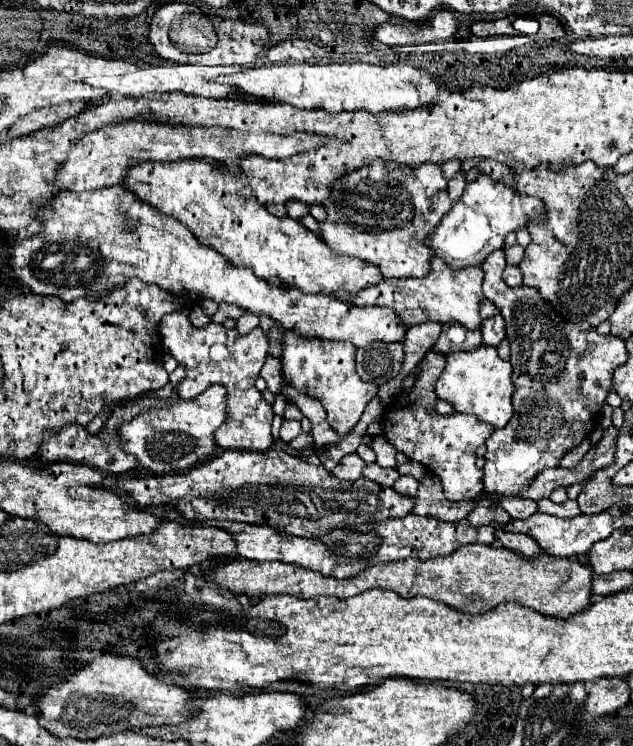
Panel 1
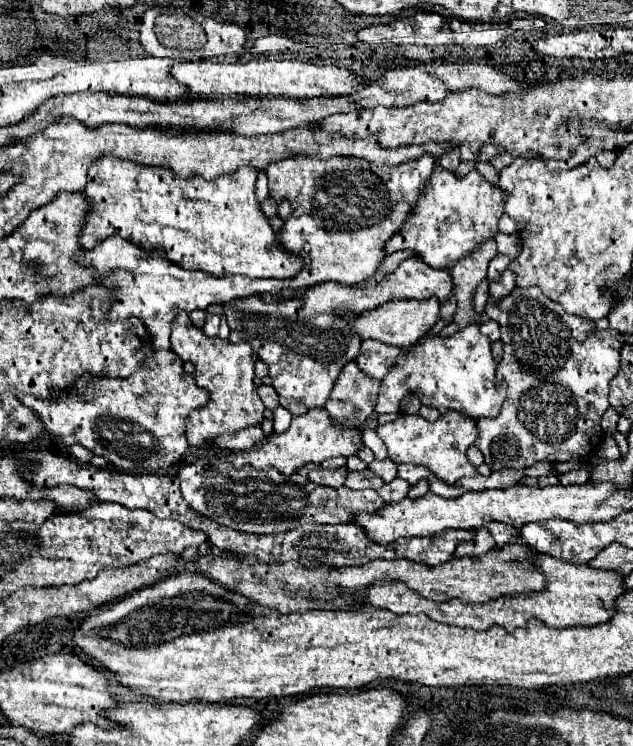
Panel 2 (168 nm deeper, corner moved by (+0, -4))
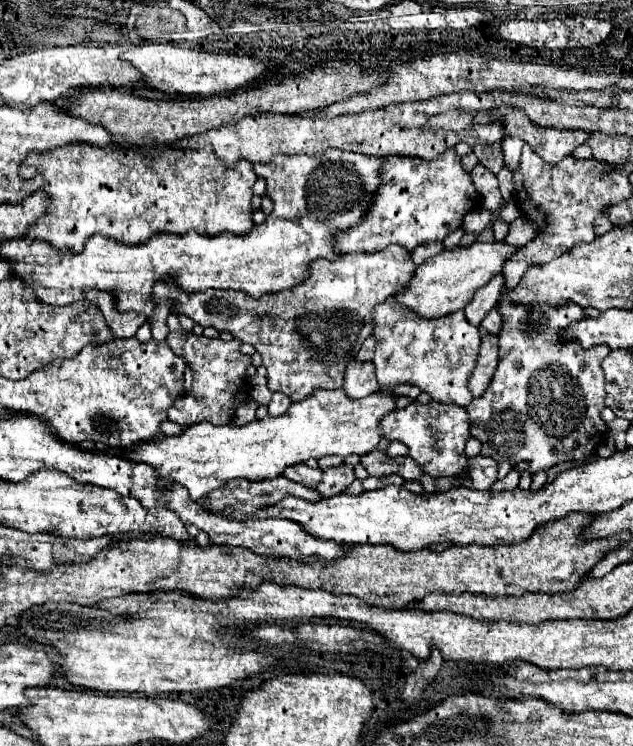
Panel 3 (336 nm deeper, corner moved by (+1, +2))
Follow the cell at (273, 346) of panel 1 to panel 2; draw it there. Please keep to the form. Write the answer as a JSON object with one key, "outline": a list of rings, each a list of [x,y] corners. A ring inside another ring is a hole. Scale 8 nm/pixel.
{"outline":[[[413,256],[413,258],[407,258],[405,262],[401,262],[401,266],[395,272],[387,274],[377,284],[367,284],[367,286],[361,286],[361,288],[359,286],[353,288],[353,286],[343,286],[343,284],[337,284],[337,282],[329,282],[329,284],[313,286],[301,298],[293,298],[293,300],[287,300],[287,302],[265,304],[259,296],[251,296],[247,300],[243,298],[239,302],[223,304],[223,310],[227,314],[231,330],[237,330],[241,334],[241,338],[245,342],[249,342],[253,346],[253,350],[259,354],[259,358],[269,366],[271,384],[279,394],[281,406],[287,408],[293,416],[303,416],[311,408],[325,406],[325,400],[331,394],[331,386],[335,384],[335,378],[339,376],[341,366],[345,366],[345,362],[349,362],[349,360],[355,360],[357,354],[359,354],[361,338],[351,332],[351,328],[345,324],[345,320],[341,320],[339,314],[343,314],[343,312],[361,314],[363,310],[371,310],[375,306],[381,306],[387,300],[429,300],[429,298],[437,298],[439,304],[445,304],[453,294],[455,294],[455,284],[453,284],[453,278],[451,278],[449,270],[435,270],[429,264],[425,264],[421,258]]]}

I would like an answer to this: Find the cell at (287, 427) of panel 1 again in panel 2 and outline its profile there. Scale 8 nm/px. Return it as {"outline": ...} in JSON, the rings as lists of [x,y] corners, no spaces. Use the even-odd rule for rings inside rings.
{"outline":[[[277,408],[275,410],[275,416],[273,416],[273,422],[275,422],[275,432],[277,434],[281,434],[281,432],[285,432],[289,426],[291,426],[291,420],[293,420],[293,416],[285,410],[285,408]]]}

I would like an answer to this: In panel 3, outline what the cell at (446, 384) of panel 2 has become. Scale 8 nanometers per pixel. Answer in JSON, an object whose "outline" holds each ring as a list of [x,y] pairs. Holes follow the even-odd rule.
{"outline":[[[390,296],[382,304],[374,306],[372,320],[372,336],[376,338],[372,362],[376,364],[376,378],[382,390],[406,382],[428,392],[436,402],[458,406],[470,404],[474,396],[468,390],[468,378],[478,360],[480,330],[468,324],[462,310],[442,318],[422,318]]]}

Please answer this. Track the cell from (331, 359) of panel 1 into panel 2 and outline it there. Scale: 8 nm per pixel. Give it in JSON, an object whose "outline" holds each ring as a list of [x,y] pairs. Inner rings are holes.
{"outline":[[[351,360],[343,366],[333,396],[329,396],[329,416],[345,426],[361,426],[375,408],[379,382],[363,374]]]}

